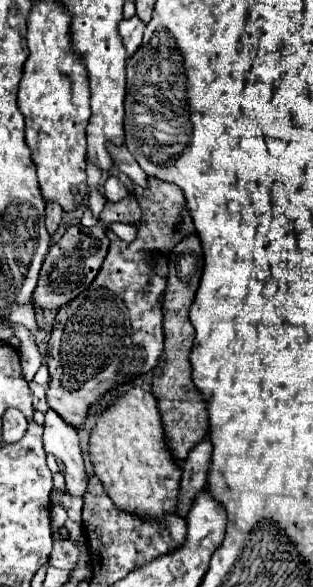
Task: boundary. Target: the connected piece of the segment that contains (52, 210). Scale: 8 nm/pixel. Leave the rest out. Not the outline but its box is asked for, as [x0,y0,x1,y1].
[45,202,61,234]

